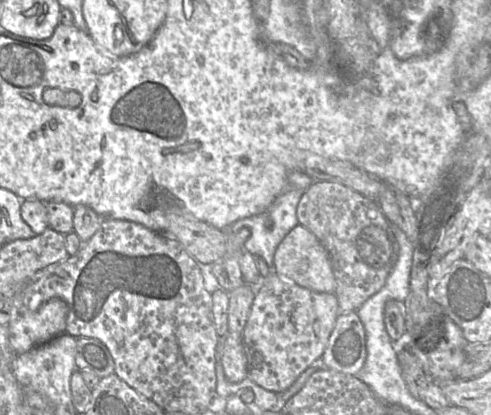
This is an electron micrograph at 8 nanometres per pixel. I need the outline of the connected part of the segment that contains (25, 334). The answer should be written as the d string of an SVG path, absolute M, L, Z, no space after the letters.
M54 297L33 313L13 317L7 324L11 349L22 354L65 333L67 314L67 304Z

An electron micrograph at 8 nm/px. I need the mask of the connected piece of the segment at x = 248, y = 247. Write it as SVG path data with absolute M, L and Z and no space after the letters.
M291 170L287 175L287 187L278 195L270 206L262 213L240 219L226 228L227 231L238 233L242 229L248 229L250 236L244 243L244 251L254 256L262 257L273 268L275 251L283 238L298 223L296 209L304 192L313 184L314 180L299 170Z

